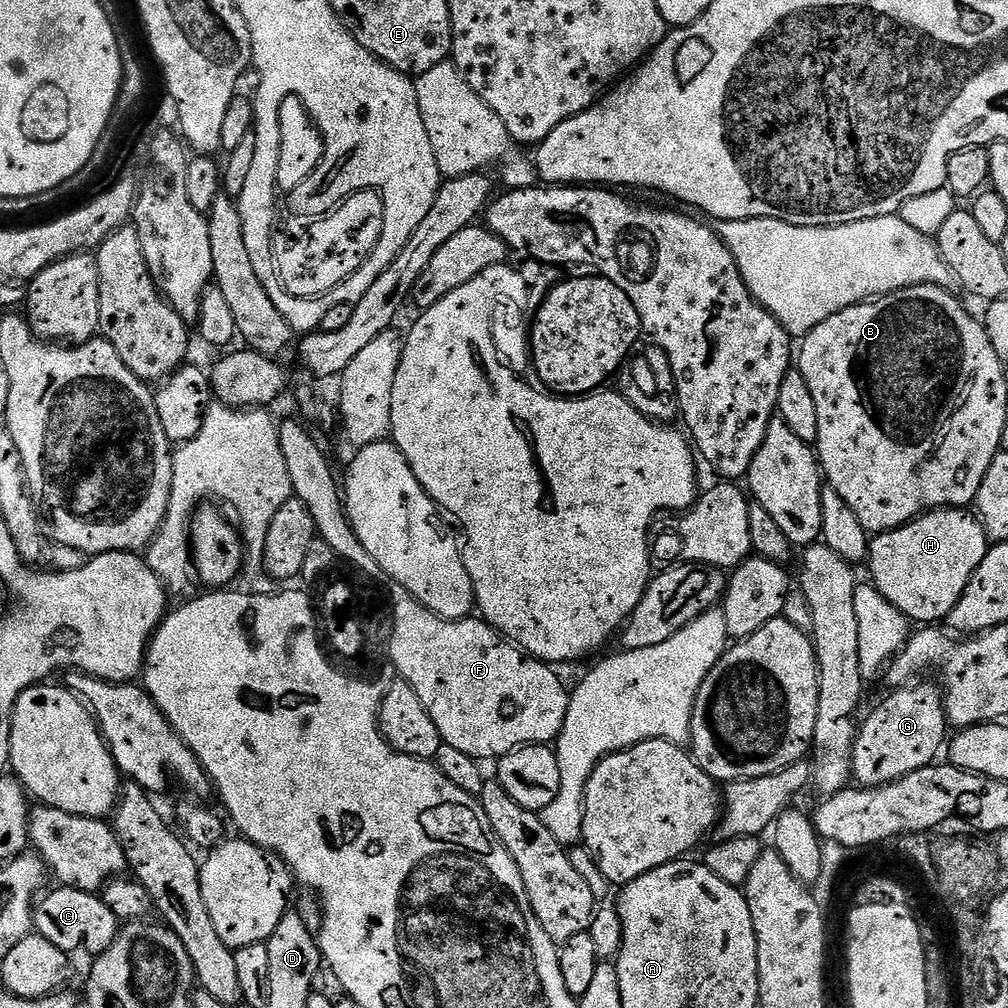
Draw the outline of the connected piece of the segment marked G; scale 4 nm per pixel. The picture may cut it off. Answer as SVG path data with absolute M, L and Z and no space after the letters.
M916 683L892 690L865 720L863 717L852 747L852 780L859 787L889 784L906 774L914 774L914 770L929 767L939 752L941 755L950 732L948 717L944 715L944 693L937 685L935 688L932 684Z

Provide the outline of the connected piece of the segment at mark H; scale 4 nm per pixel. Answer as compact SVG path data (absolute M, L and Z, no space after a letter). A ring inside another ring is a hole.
M942 508L925 512L892 532L873 535L868 546L866 567L872 571L871 583L884 595L886 602L907 616L909 621L916 623L917 620L917 625L932 626L947 621L950 610L954 610L958 598L962 598L962 590L966 590L974 570L978 570L978 562L986 558L989 547L988 535L971 511Z

